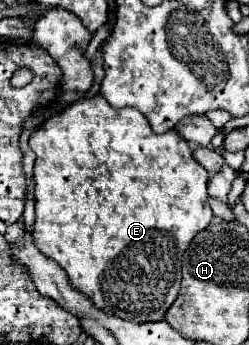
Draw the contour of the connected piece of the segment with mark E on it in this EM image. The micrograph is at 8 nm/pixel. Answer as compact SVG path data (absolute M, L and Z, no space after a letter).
M101 93L95 97L81 97L67 105L63 111L55 113L39 129L35 129L29 137L29 147L37 155L35 161L35 225L33 225L33 239L37 241L37 249L57 261L61 269L69 275L69 281L75 289L83 291L99 309L105 309L111 315L123 317L123 319L133 319L137 323L145 321L161 321L165 311L171 307L179 293L181 285L181 255L185 247L191 243L191 239L203 231L213 213L211 207L207 207L207 173L205 169L193 159L193 153L187 145L187 141L179 135L177 129L169 129L163 135L157 135L151 131L149 121L137 111L137 109L113 109Z

